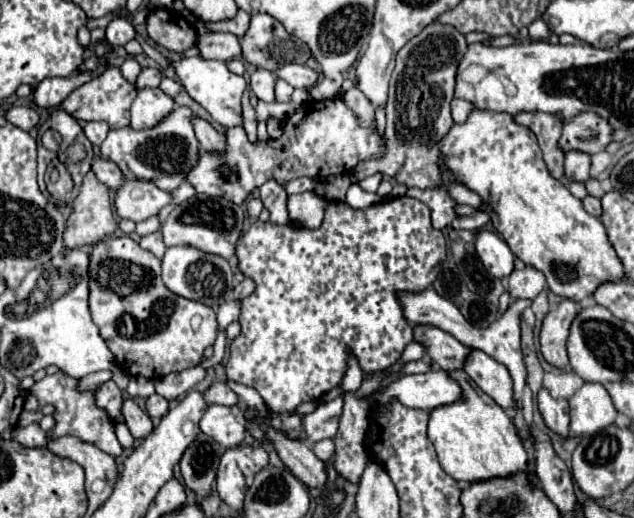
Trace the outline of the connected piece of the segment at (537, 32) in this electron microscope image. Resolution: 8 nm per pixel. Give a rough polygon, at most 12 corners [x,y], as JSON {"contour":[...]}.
{"contour":[[534,19],[528,25],[532,41],[548,39],[550,31],[542,19]]}

